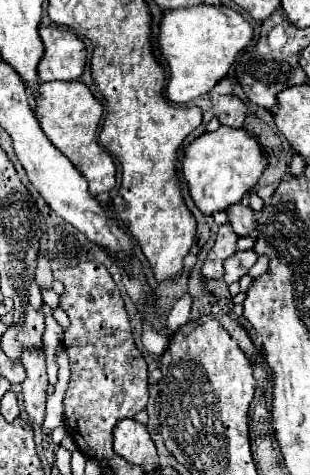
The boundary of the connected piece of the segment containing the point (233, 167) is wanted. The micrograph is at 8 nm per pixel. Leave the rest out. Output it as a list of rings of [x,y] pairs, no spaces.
[[[221,125],[213,133],[203,133],[185,151],[183,157],[183,177],[189,185],[189,193],[195,205],[205,213],[225,211],[227,207],[239,203],[259,181],[267,167],[267,159],[261,151],[257,139],[245,129],[231,129]]]

